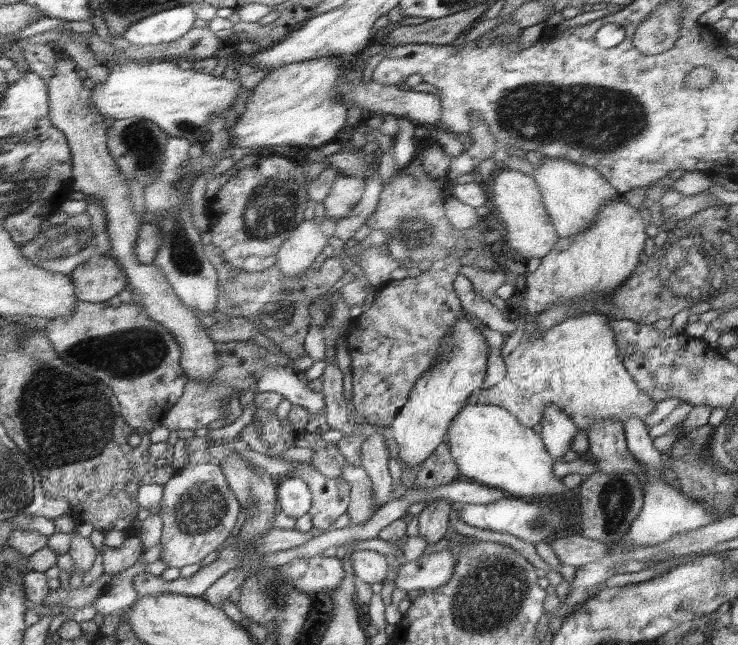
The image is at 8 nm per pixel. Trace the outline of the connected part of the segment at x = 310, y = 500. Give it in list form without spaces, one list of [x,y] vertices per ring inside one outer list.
[[[286,477],[278,482],[279,512],[294,519],[305,516],[314,506],[314,493],[300,477]]]

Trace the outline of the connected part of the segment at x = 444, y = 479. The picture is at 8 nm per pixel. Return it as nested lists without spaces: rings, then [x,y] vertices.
[[[445,440],[420,466],[415,476],[415,483],[411,484],[408,489],[436,488],[456,480],[459,476],[458,464],[455,463],[449,444]]]

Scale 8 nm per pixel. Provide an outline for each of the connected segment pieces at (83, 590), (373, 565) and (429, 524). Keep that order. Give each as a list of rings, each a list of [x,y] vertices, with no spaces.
[[[104,573],[95,582],[92,582],[90,586],[82,585],[79,588],[68,590],[68,592],[62,588],[52,590],[52,592],[44,598],[44,605],[60,605],[60,607],[68,607],[69,611],[74,609],[86,611],[90,606],[94,605],[94,601],[96,601],[96,598],[106,589],[106,585],[110,585],[112,576],[112,574]]]
[[[360,550],[360,552],[352,554],[354,575],[370,585],[385,582],[390,563],[391,557],[372,550]]]
[[[446,497],[431,500],[417,515],[419,537],[424,538],[427,544],[436,544],[444,540],[446,532],[451,527],[450,503]]]

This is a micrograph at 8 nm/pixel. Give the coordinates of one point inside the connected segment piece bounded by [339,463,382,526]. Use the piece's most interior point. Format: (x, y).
(362, 506)

